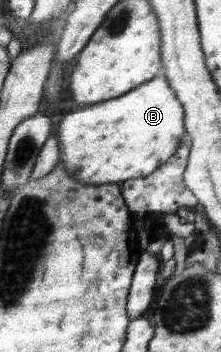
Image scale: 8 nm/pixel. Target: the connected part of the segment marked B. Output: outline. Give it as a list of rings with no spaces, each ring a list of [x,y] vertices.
[[[161,70],[157,76],[151,78],[151,81],[135,87],[129,93],[122,94],[117,100],[87,106],[67,114],[57,130],[61,150],[60,163],[65,166],[65,172],[71,174],[71,178],[85,185],[123,183],[131,179],[147,177],[170,160],[182,144],[185,129],[185,111],[182,103],[179,102],[174,88],[167,82]]]

